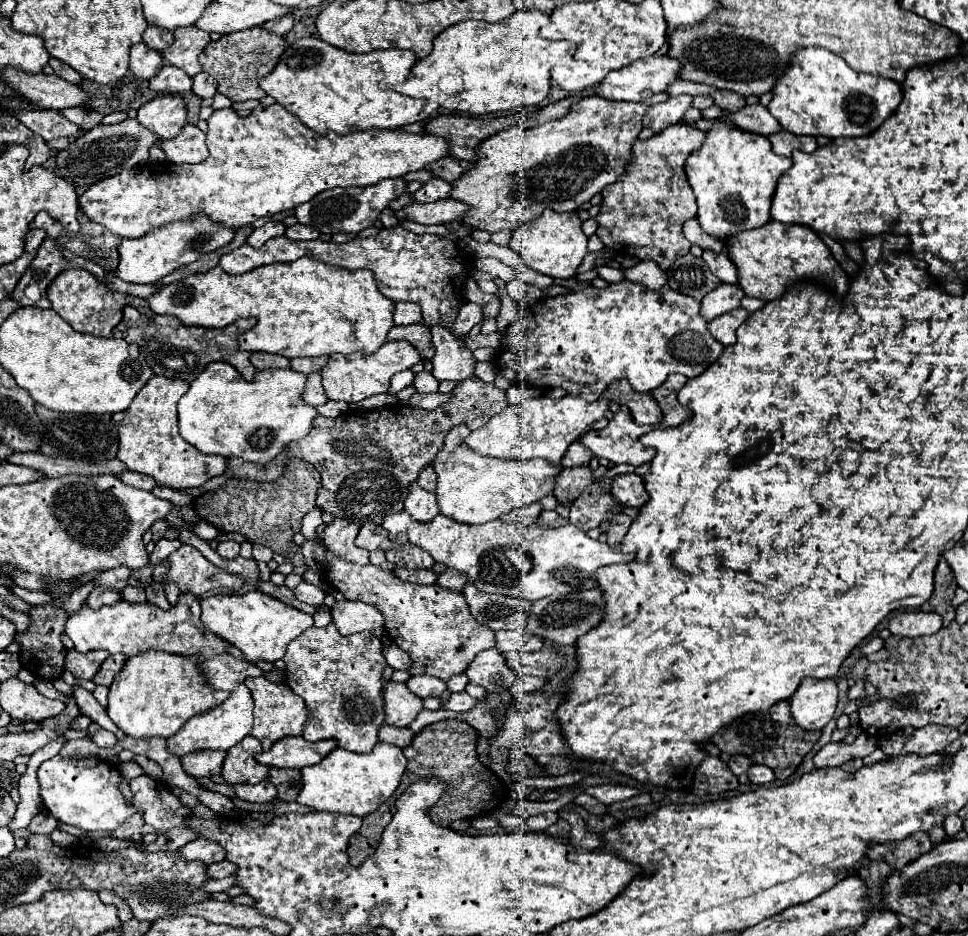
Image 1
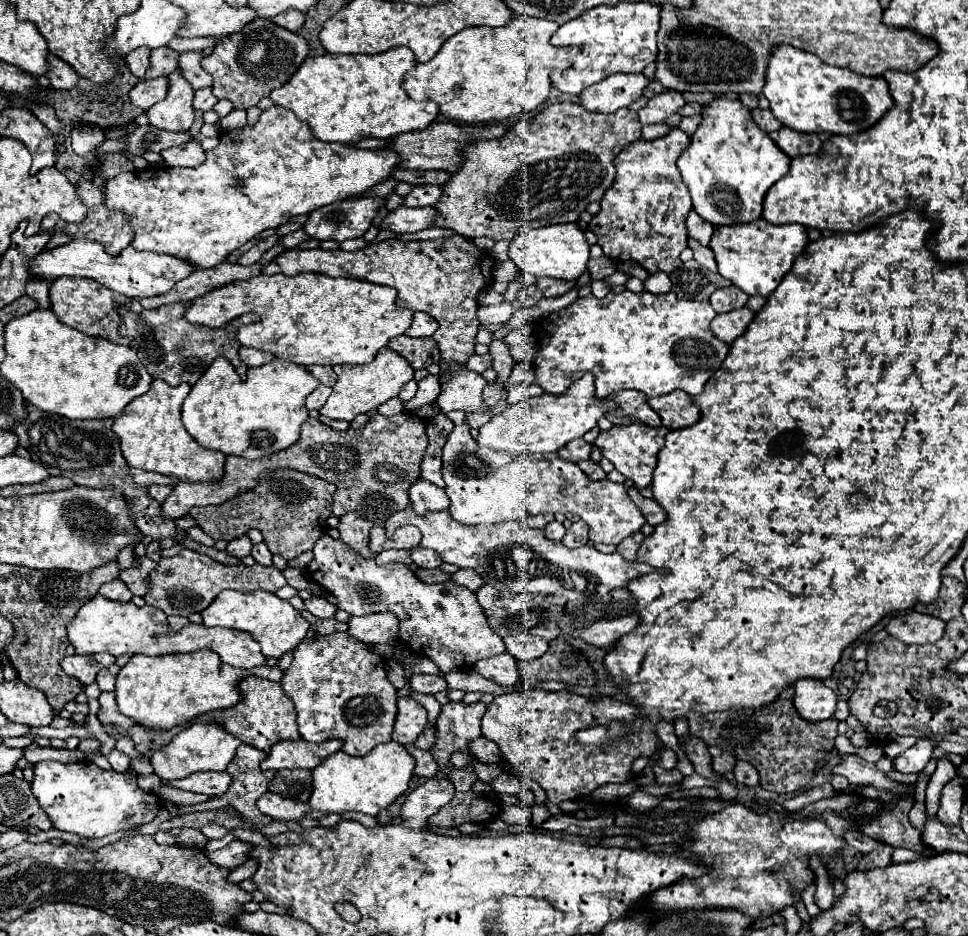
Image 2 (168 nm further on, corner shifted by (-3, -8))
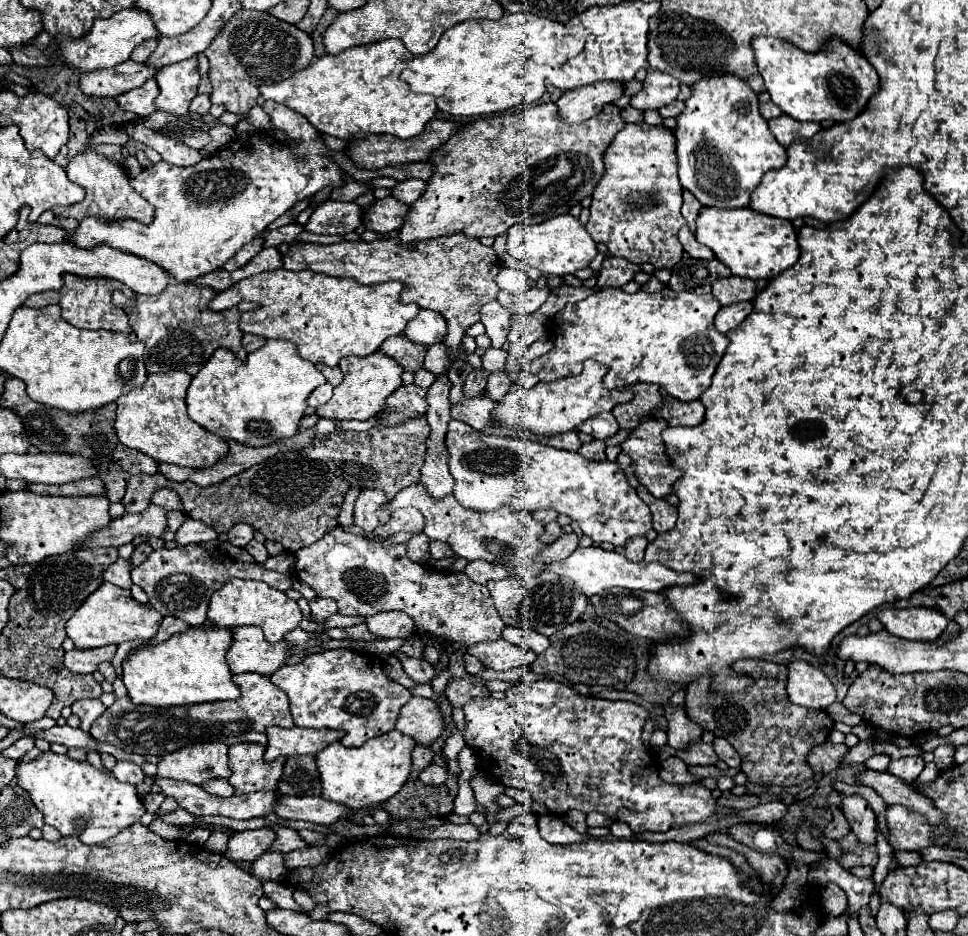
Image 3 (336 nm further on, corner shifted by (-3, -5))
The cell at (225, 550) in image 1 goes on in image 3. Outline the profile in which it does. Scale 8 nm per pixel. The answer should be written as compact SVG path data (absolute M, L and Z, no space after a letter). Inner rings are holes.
M236 524L228 530L228 542L238 548L244 548L254 538L252 534L254 534L254 530L250 524Z

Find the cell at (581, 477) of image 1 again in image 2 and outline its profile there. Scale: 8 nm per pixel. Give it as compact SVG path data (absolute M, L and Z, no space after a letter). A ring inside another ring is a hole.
M584 459L582 463L578 463L578 467L588 475L588 477L592 477L592 479L604 479L606 477L606 473L602 471L602 467L598 465L598 463L594 463L592 459Z

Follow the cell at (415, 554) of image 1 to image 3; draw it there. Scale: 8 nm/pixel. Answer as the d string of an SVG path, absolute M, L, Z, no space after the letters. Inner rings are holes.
M430 542L430 558L434 560L442 560L442 558L452 558L454 552L448 544L444 542Z

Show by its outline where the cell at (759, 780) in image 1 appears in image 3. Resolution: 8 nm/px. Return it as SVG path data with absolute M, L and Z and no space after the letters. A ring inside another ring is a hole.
M716 738L712 746L714 746L716 754L720 756L720 760L724 760L730 768L740 768L740 756L738 756L738 752L736 752L736 750L726 742L726 740Z

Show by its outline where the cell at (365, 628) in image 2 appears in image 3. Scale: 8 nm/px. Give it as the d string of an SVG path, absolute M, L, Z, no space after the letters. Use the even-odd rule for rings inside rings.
M380 612L366 618L368 630L378 638L408 638L414 634L414 622L404 612Z

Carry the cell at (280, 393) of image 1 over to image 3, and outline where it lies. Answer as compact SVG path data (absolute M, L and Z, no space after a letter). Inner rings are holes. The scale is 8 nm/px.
M268 340L244 364L230 350L220 348L190 382L186 396L188 416L224 440L232 438L252 448L270 446L298 434L300 420L308 408L306 398L324 382L326 378L316 366L302 360L296 344L288 340Z

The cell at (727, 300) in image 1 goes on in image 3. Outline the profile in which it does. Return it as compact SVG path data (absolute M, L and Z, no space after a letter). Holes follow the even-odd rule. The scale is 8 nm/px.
M740 276L720 278L716 280L716 284L712 284L712 296L722 306L730 306L742 300L752 300L756 296L756 282L750 278L740 278Z

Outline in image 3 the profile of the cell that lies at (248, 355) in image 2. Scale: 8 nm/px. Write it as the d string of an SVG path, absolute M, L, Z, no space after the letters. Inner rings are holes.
M244 334L242 344L244 344L244 350L250 354L250 352L256 352L258 348L262 348L266 344L266 338L256 336L256 334Z

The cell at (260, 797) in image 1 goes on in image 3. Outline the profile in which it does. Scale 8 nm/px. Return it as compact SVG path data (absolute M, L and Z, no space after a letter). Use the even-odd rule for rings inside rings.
M280 794L280 804L276 804L276 816L288 818L288 820L308 820L316 824L332 824L340 818L346 818L350 808L344 808L342 804L334 804L330 800L322 798L298 798L298 796L286 796Z

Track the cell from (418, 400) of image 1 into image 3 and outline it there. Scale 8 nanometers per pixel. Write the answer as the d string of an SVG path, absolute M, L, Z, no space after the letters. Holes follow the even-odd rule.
M450 420L448 424L446 450L448 450L448 468L454 478L454 496L468 510L494 512L502 506L508 506L514 512L522 512L522 510L534 512L533 518L542 523L546 511L549 510L544 508L552 508L558 514L568 514L572 520L580 522L582 532L590 536L596 544L610 542L612 546L624 546L628 538L644 536L652 528L652 516L648 506L628 484L624 472L616 466L616 462L608 462L608 460L592 462L582 458L578 452L556 450L552 446L544 446L540 442L526 438L492 436L492 434L486 436L460 420Z

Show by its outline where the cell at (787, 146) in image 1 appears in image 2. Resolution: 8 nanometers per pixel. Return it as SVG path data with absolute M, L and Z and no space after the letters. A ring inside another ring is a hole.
M782 127L778 131L770 133L770 139L788 155L788 157L796 157L802 153L802 145L804 145L804 133L800 131L792 131L788 127Z

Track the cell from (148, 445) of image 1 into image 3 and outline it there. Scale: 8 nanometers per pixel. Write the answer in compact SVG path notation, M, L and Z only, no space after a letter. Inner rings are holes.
M172 370L166 374L150 374L148 380L136 388L134 392L120 396L116 400L116 436L118 440L128 446L136 448L156 462L168 462L176 466L188 468L210 468L220 458L228 454L226 440L208 434L196 422L192 422L186 414L186 390L192 376L184 370Z

